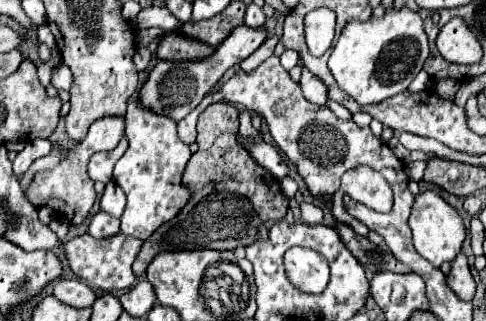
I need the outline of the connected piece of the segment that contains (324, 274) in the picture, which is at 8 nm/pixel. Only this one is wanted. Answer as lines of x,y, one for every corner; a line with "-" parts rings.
294,246
284,254
288,280
308,294
318,294
328,284
328,262
314,250

